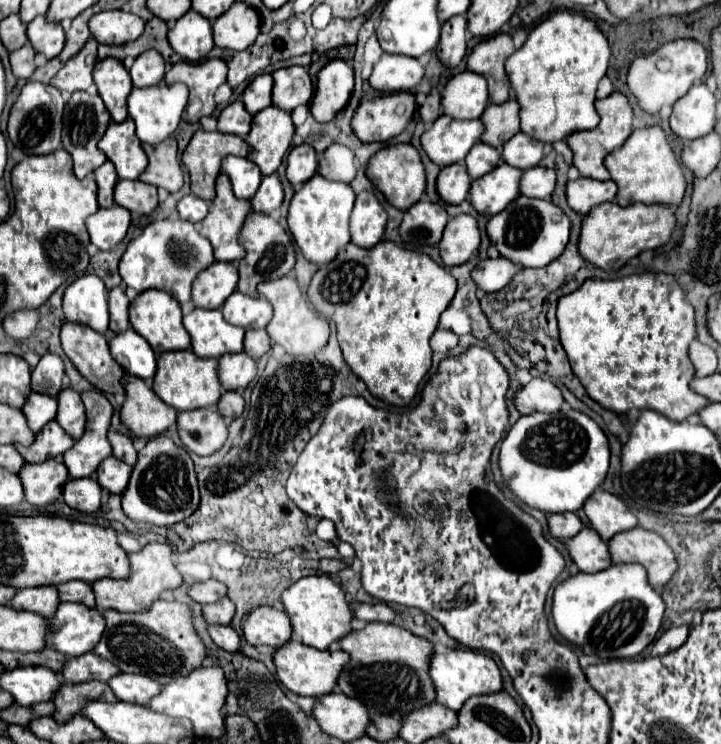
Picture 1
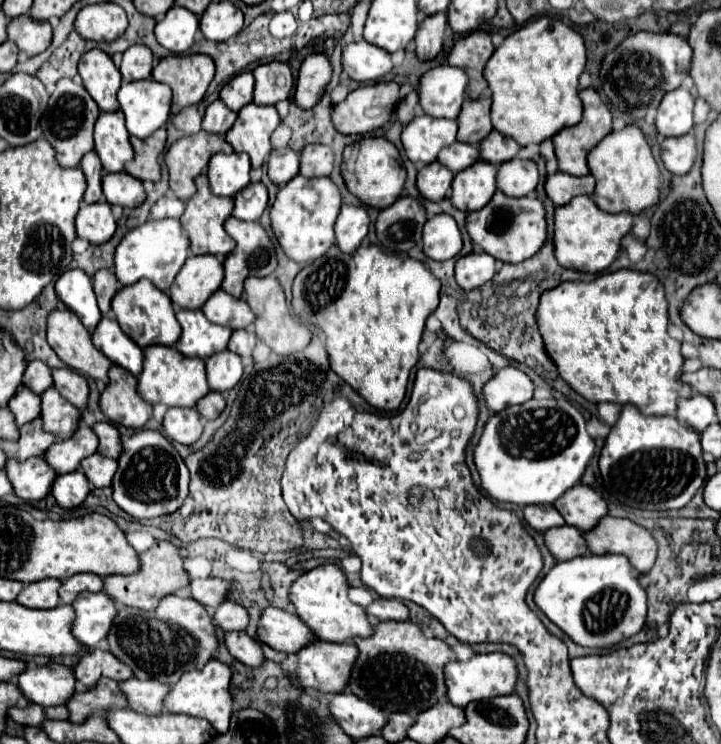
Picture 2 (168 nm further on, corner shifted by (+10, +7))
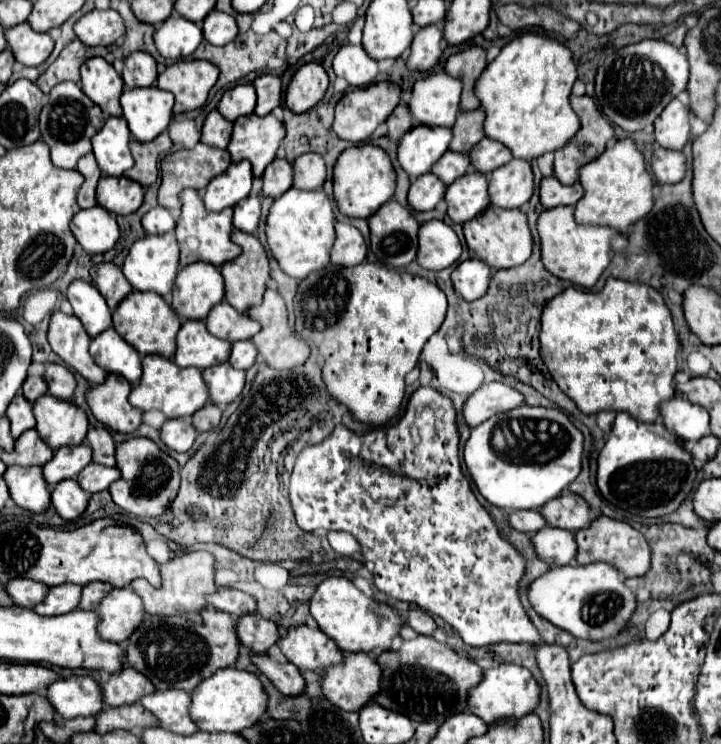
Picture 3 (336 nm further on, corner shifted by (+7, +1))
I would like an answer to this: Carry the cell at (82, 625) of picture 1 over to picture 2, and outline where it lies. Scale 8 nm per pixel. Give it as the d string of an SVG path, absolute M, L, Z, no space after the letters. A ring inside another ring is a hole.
M105 591L81 593L81 597L73 603L73 609L77 613L73 635L87 647L95 647L97 641L107 637L117 615L115 601Z

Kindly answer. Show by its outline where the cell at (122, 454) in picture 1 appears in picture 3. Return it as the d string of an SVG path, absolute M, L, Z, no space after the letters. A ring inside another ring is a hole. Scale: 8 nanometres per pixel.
M90 429L86 435L86 443L92 447L92 461L106 467L116 467L114 439L108 429Z

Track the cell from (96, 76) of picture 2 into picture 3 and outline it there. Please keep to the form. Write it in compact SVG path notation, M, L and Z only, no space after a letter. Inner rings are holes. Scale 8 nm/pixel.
M92 57L84 61L80 73L82 73L82 91L96 105L102 107L104 115L122 115L118 99L122 95L124 81L114 71L114 67L102 57Z

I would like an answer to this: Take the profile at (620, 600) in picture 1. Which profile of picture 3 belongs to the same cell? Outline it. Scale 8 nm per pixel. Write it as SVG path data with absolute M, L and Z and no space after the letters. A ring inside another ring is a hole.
M610 563L554 567L528 587L528 599L538 615L578 639L602 641L622 633L636 609L636 597Z

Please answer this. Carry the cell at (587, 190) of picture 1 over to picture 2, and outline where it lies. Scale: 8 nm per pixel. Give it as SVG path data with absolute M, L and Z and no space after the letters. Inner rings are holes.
M557 171L553 175L547 175L547 181L545 181L545 193L555 205L565 205L577 195L591 197L593 191L595 191L595 179L591 175L573 177Z

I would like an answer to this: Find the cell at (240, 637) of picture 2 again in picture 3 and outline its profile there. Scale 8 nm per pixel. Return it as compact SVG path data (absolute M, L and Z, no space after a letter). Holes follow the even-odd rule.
M266 653L250 655L250 663L256 665L258 671L264 673L282 695L296 697L304 691L304 677L292 663L278 663Z

